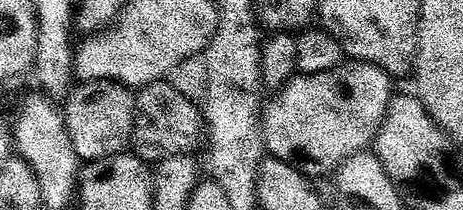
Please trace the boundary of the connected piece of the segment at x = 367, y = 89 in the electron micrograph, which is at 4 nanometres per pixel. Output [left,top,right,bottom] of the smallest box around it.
[262,61,393,165]

